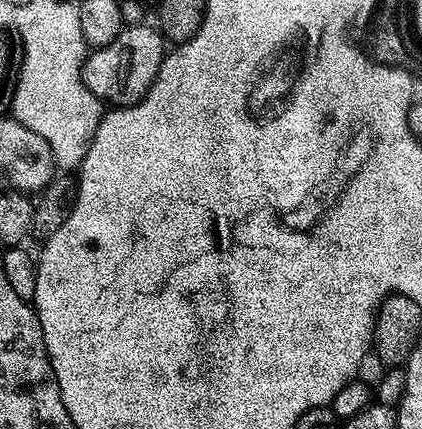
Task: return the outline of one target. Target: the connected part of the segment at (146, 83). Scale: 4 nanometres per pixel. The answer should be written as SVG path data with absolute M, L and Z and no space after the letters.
M126 25L112 43L87 52L86 60L82 62L82 82L107 106L134 105L152 87L160 63L166 58L168 45L161 32L151 25Z

